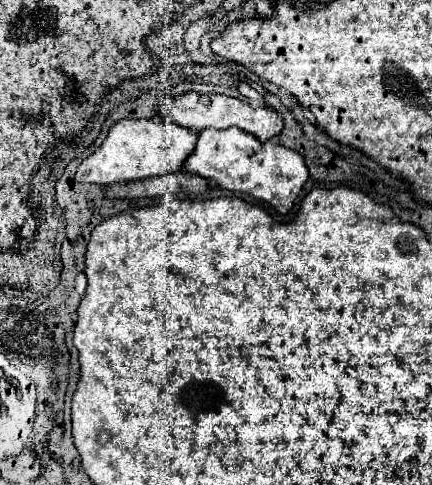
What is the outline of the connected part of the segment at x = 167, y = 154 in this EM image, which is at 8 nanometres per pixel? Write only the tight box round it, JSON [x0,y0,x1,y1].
[74,119,198,187]

